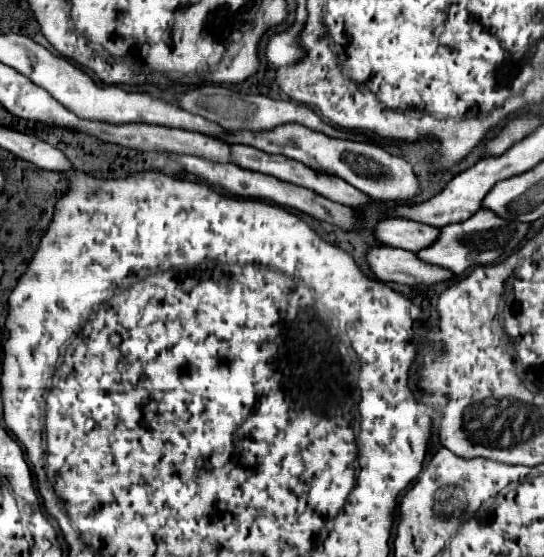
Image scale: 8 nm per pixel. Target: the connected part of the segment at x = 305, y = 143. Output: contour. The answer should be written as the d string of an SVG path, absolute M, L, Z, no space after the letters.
M281 124L281 126L267 130L267 132L239 130L239 132L231 132L227 136L227 142L229 144L249 144L249 146L255 146L255 148L269 152L269 154L283 154L291 160L303 162L305 166L309 166L317 172L339 176L375 200L409 202L411 198L415 198L421 192L419 180L413 172L413 166L407 160L391 156L389 152L385 152L373 144L331 138L331 136L325 136L323 132L309 130L301 124Z

